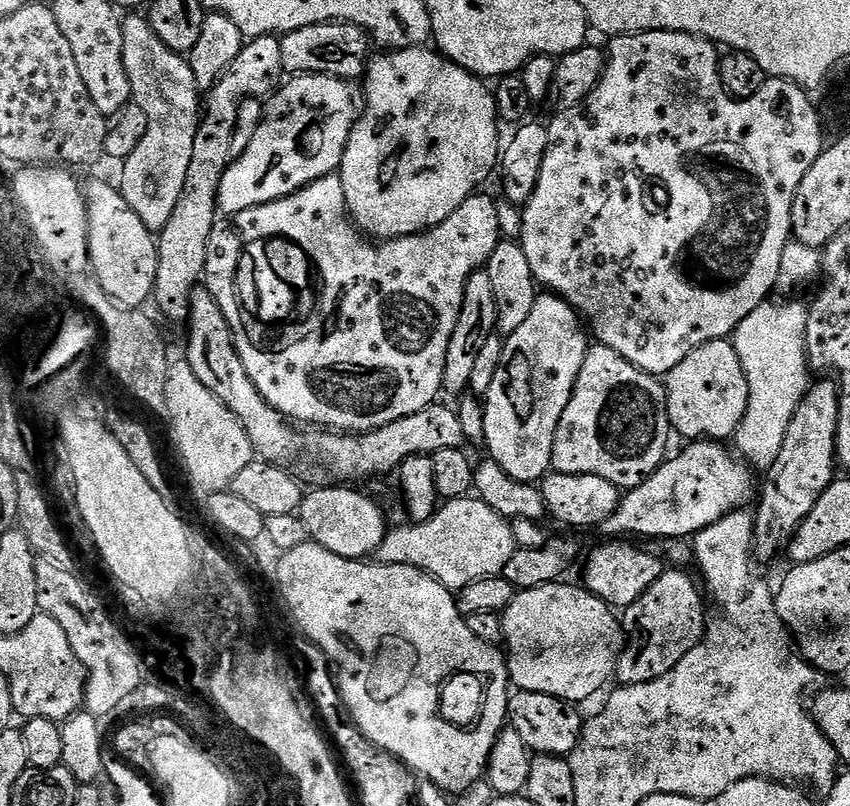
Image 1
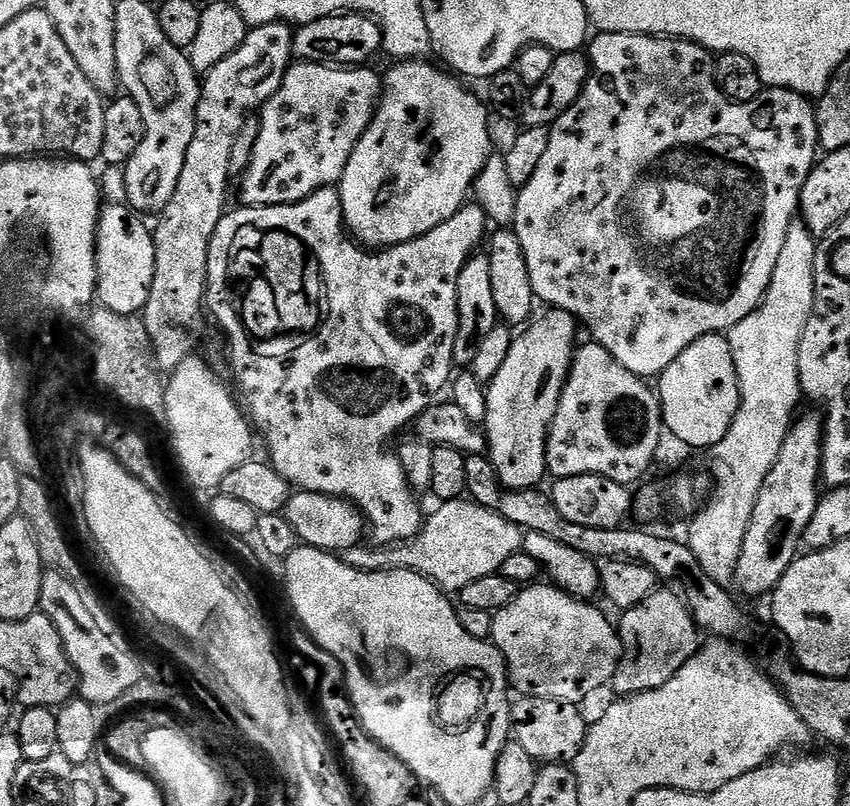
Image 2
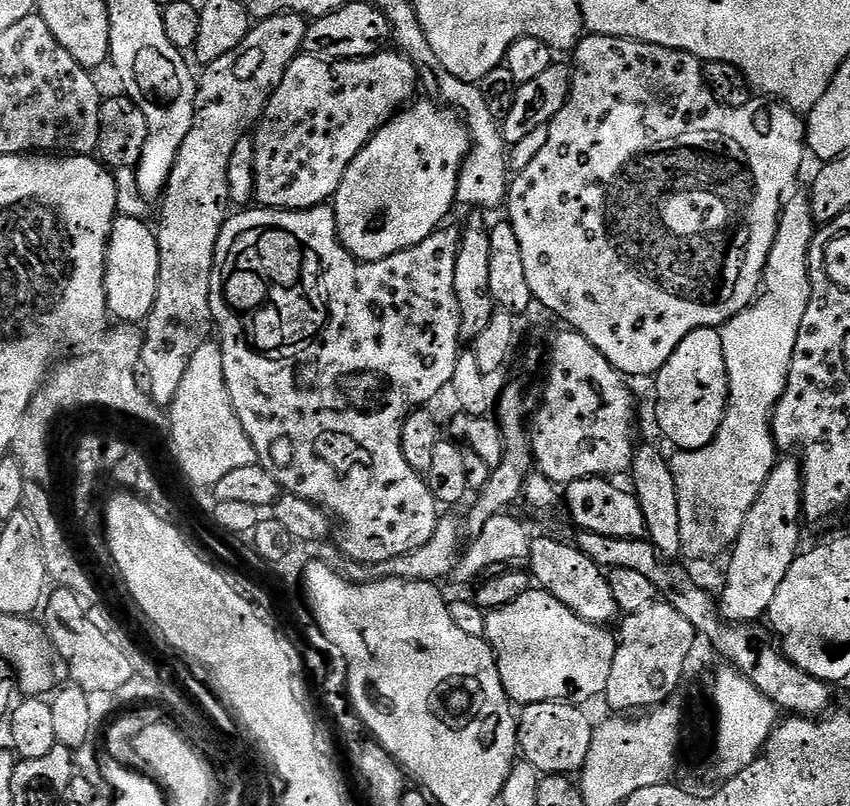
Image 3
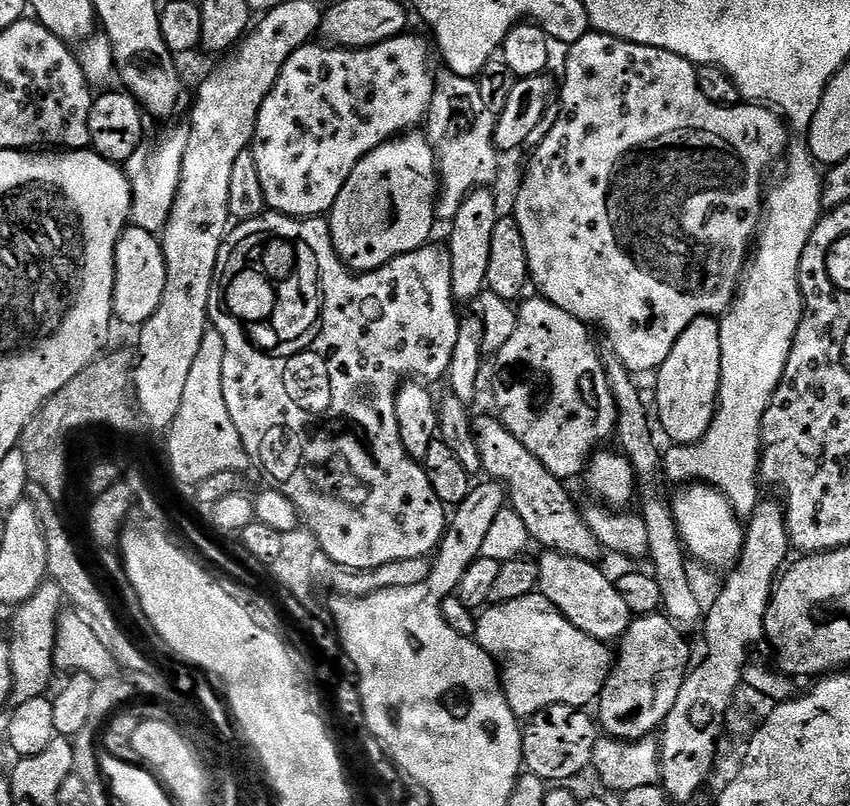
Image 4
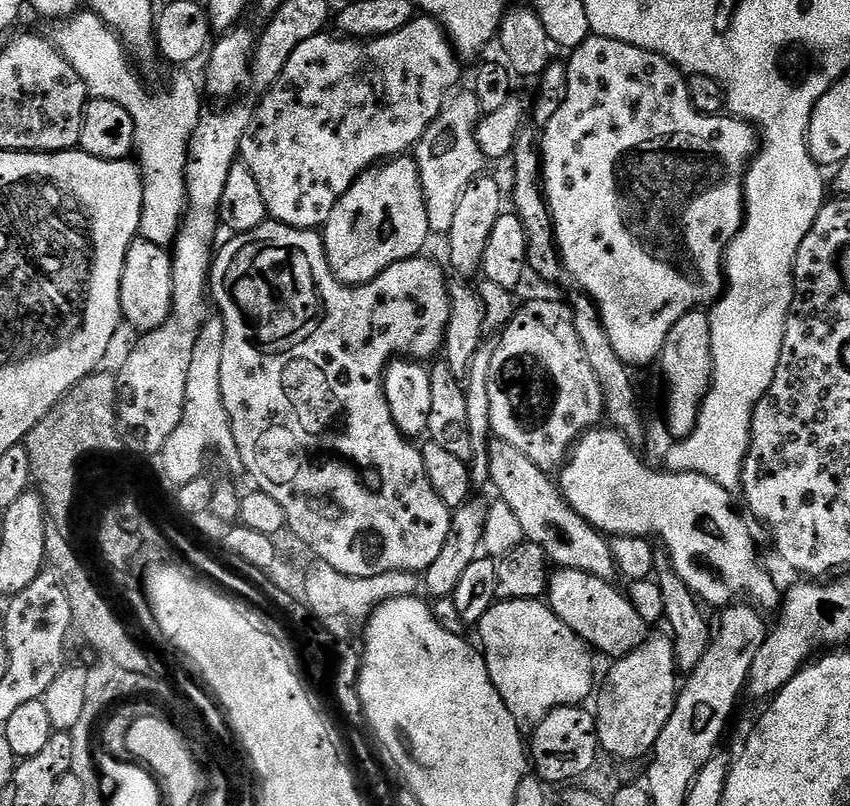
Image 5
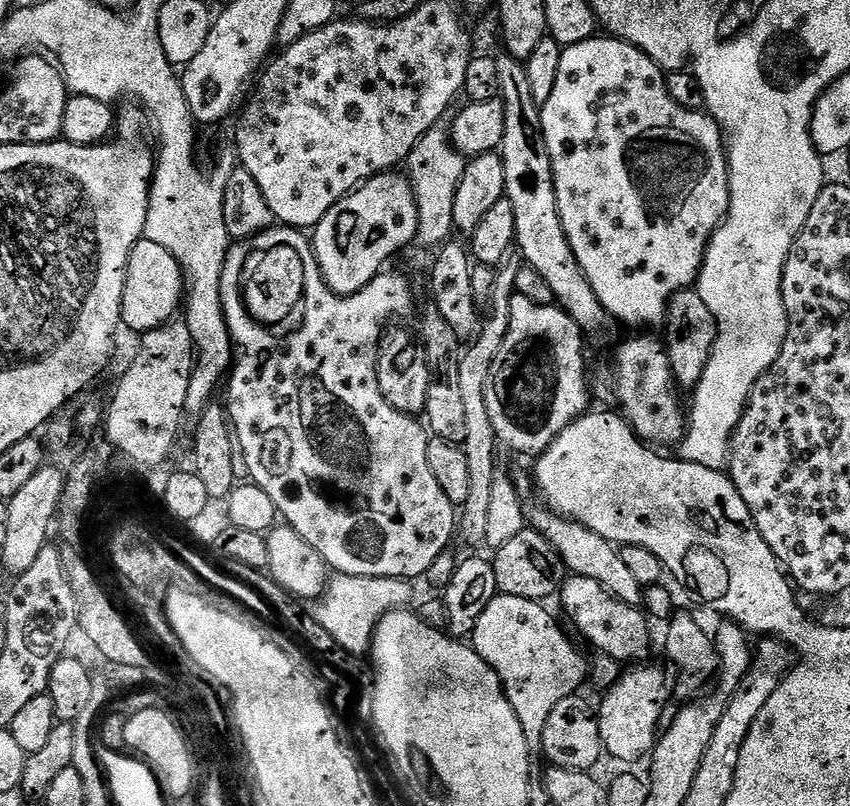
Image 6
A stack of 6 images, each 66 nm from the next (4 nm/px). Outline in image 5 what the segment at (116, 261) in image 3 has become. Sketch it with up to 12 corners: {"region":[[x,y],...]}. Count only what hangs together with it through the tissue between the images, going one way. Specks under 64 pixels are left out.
{"region":[[132,241],[120,314],[143,334],[172,305],[172,258],[163,244]]}

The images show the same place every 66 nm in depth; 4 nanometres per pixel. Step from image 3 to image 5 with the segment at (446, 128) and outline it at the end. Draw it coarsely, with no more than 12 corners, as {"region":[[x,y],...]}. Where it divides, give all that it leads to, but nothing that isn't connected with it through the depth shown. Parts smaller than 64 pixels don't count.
{"region":[[408,154],[361,174],[322,229],[332,272],[370,282],[430,233]]}

